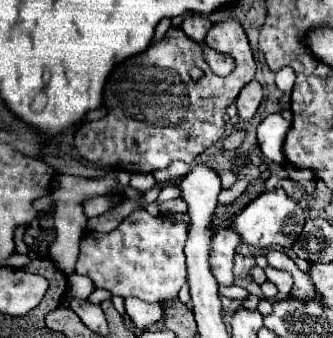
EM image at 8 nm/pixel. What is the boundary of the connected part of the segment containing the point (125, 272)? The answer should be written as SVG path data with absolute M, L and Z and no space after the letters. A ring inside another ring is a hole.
M139 208L109 234L85 232L79 248L77 272L89 276L95 288L103 288L125 298L135 296L145 302L177 298L177 292L187 279L183 251L186 238L186 224L175 224L167 216L151 216L147 210Z

